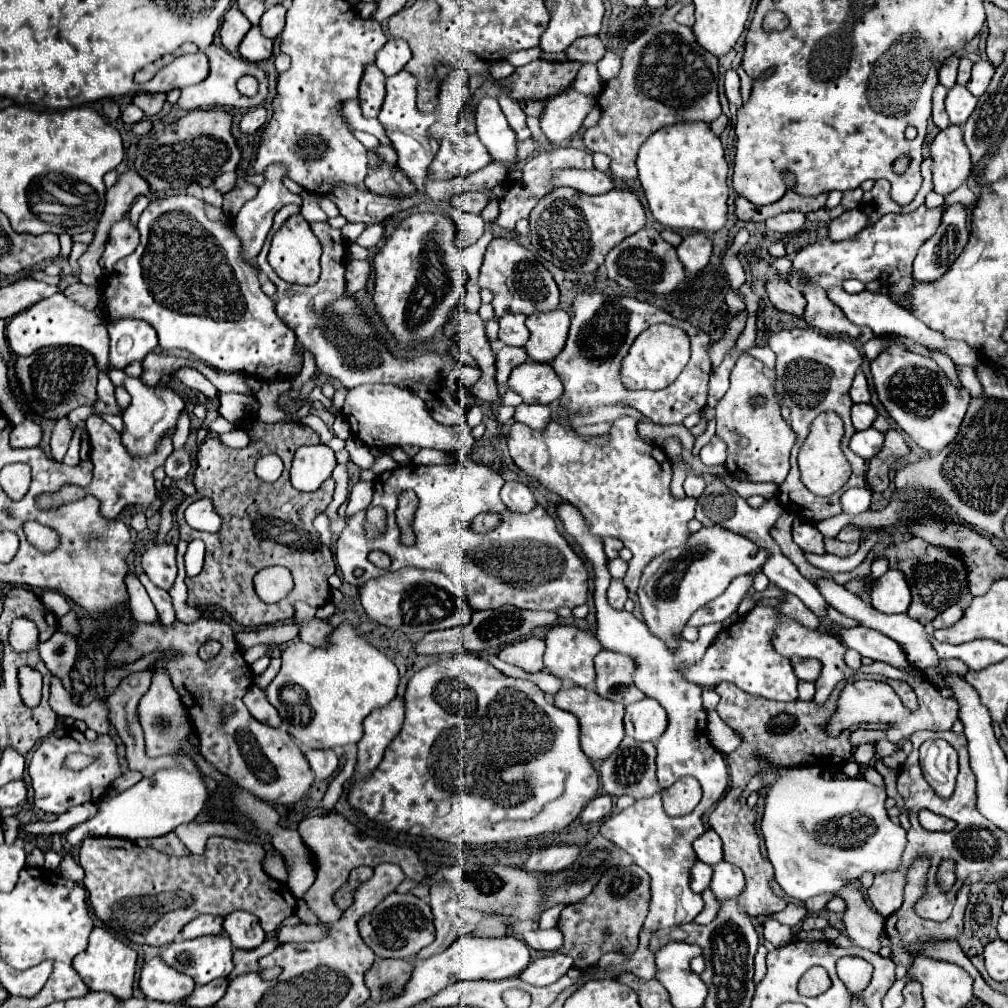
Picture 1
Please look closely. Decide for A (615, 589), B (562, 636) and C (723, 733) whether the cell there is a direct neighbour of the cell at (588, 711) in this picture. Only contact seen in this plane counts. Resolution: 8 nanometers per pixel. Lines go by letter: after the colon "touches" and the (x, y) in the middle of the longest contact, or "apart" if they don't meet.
A: apart
B: touches (580, 686)
C: apart

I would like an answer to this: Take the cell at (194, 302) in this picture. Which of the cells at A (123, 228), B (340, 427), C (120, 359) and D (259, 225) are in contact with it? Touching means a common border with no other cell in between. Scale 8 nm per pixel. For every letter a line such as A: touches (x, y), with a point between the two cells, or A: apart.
A: touches (122, 258)
B: apart
C: touches (145, 322)
D: touches (240, 248)

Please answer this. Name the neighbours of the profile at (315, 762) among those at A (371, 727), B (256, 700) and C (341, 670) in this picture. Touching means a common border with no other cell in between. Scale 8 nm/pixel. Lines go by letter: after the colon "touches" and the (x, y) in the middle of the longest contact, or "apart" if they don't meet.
A: apart
B: apart
C: touches (322, 749)

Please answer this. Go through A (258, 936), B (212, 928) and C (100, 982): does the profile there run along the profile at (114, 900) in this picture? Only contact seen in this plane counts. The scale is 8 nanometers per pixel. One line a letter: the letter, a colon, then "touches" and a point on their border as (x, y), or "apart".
A: touches (251, 914)
B: touches (201, 915)
C: touches (119, 935)

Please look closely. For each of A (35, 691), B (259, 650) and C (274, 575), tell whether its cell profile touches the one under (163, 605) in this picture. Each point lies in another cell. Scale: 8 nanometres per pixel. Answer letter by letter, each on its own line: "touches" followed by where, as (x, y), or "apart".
A: apart
B: apart
C: apart

